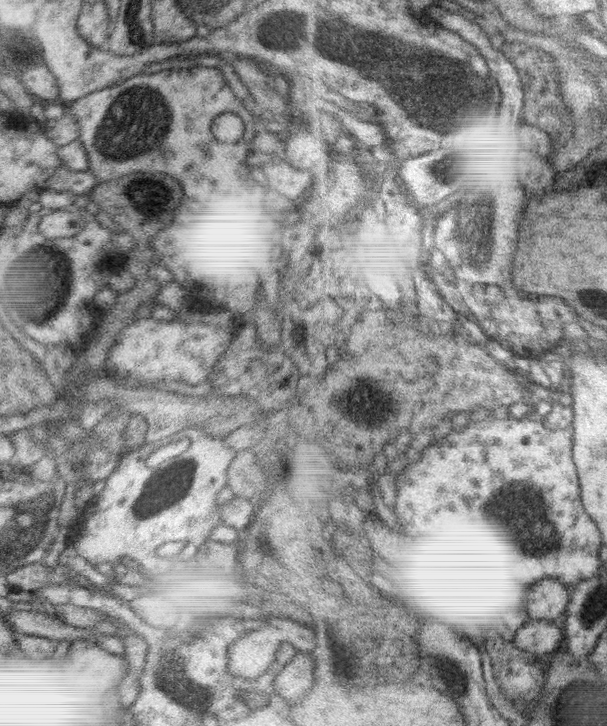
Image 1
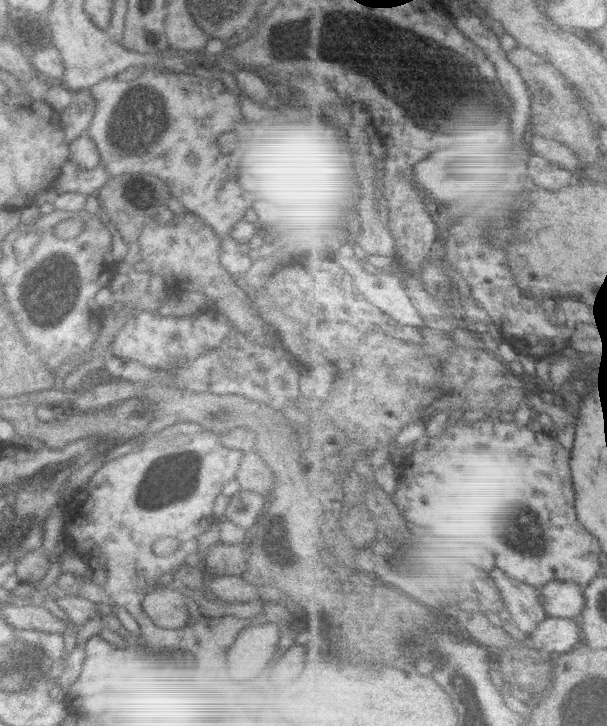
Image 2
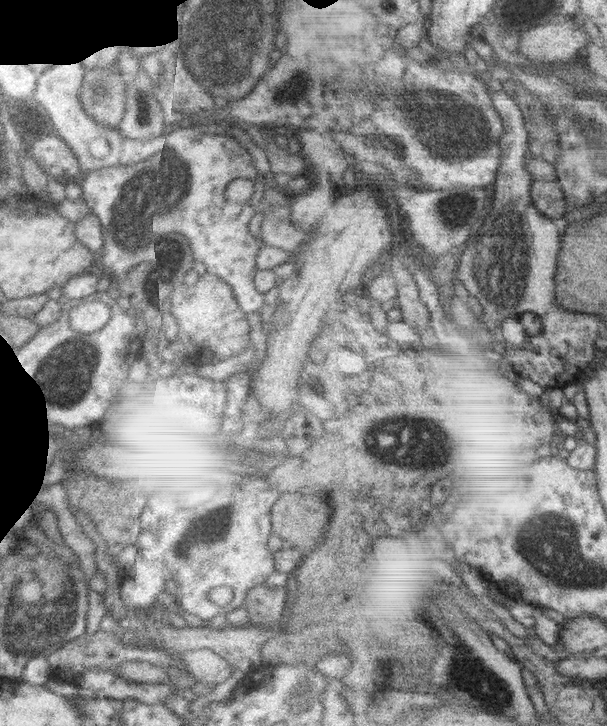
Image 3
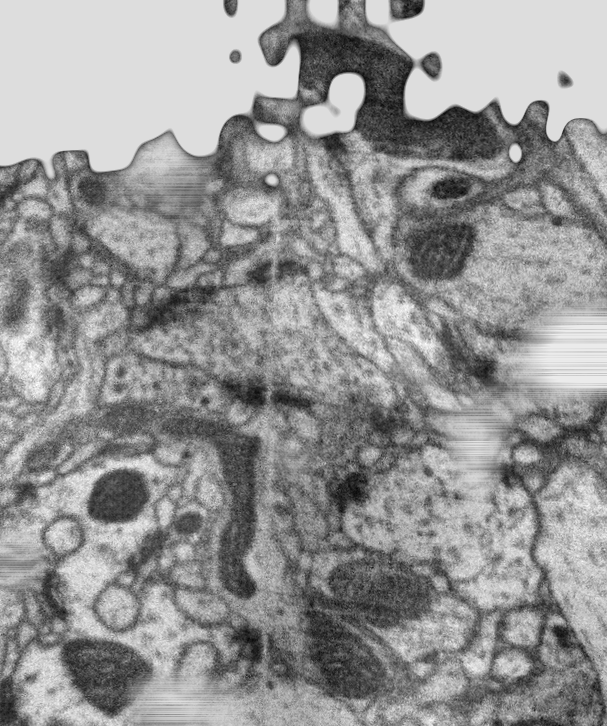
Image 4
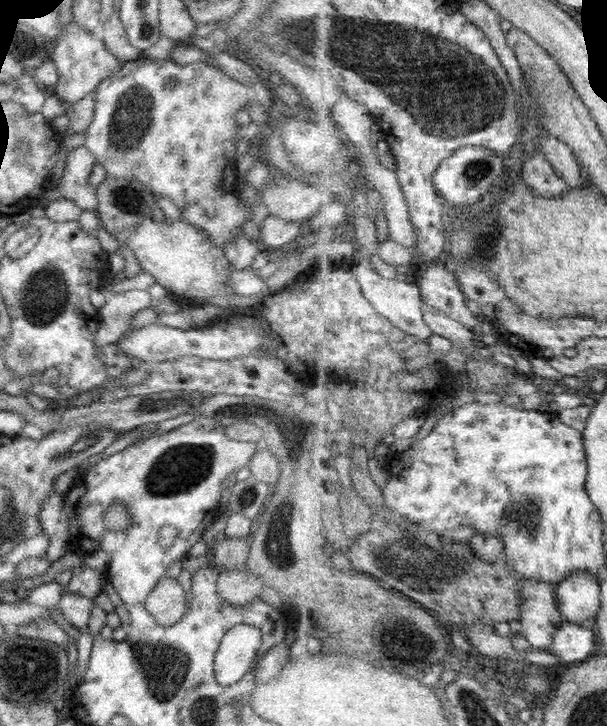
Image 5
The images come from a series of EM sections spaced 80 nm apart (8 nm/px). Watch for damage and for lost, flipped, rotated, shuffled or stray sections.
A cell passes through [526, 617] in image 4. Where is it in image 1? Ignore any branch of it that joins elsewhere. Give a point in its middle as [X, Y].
[547, 600]

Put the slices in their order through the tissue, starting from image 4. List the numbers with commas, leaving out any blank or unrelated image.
4, 5, 2, 1, 3

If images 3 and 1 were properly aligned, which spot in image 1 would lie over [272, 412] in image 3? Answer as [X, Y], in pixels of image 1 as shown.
[254, 366]

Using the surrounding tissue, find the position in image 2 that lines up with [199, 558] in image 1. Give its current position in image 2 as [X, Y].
[208, 556]

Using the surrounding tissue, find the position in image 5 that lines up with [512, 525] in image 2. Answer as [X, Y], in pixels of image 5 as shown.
[519, 510]

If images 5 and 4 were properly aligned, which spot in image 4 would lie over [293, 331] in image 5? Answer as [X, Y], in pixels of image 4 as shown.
[239, 336]

